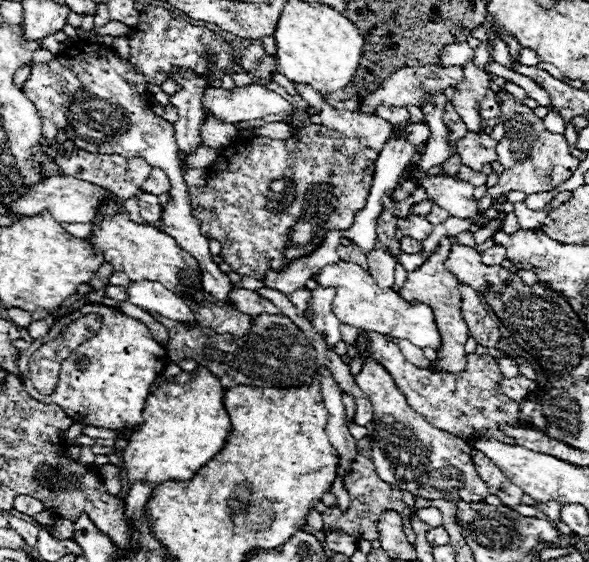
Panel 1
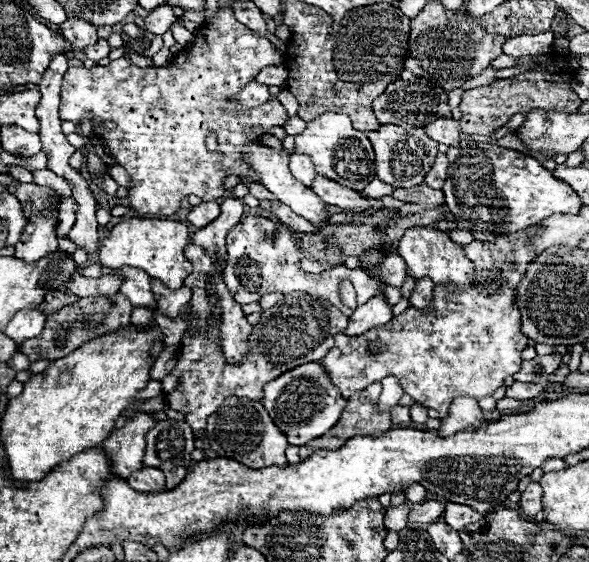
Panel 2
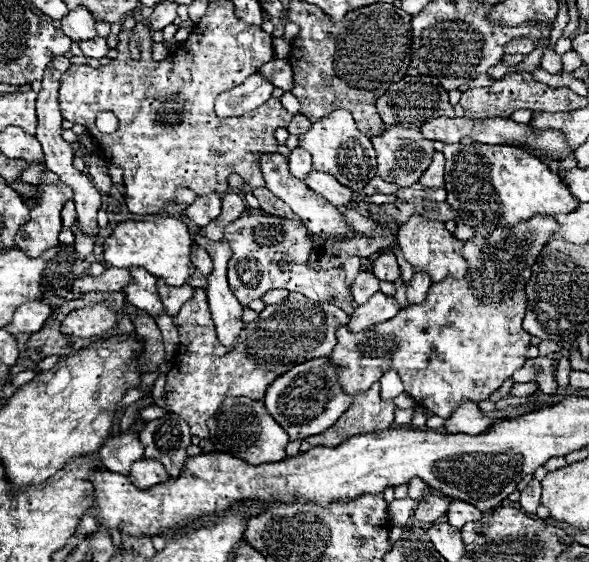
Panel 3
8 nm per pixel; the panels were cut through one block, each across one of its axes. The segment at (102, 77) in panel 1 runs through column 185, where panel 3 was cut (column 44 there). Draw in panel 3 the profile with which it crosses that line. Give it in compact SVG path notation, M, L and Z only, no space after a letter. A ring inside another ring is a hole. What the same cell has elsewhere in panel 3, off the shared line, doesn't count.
M64 182L38 184L42 198L30 210L30 220L18 228L16 244L30 256L42 254L46 248L58 244L58 232L62 228L62 206L72 200L74 192Z

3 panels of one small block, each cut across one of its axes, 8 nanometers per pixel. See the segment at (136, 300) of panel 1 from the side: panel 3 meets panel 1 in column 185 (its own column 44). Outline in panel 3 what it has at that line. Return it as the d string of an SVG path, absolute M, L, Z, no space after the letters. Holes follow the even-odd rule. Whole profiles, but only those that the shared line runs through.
M44 300L26 302L16 310L16 314L6 330L14 336L18 336L20 332L34 334L44 326L44 322L50 318L50 314L52 314L52 308Z

